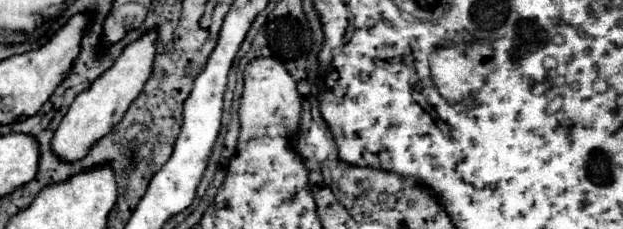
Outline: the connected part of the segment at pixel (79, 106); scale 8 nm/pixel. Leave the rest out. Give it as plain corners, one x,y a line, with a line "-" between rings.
149,31
139,41
127,45
121,57
113,63
113,67
105,71
87,91
77,95
77,99
69,107
67,115
63,117
59,129
51,139
51,151
55,151
55,155
59,155
63,163
75,163
83,159
87,151
91,151
91,147
99,139
103,139
103,135
107,135
107,131
111,131
111,127
115,127
119,119
123,119
127,107
141,93
145,81
151,75
153,57
155,57
155,39
157,33

